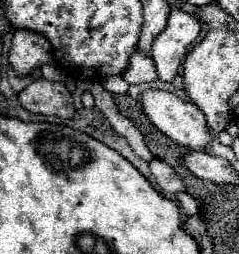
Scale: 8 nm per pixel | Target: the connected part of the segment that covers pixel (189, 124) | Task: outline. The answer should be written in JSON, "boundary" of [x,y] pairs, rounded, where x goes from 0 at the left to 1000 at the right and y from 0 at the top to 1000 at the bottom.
{"boundary":[[[607,350],[590,366],[590,413],[598,413],[598,437],[607,453],[632,469],[632,484],[674,516],[690,524],[699,539],[715,539],[724,555],[749,555],[757,571],[791,579],[791,587],[816,587],[816,594],[841,594],[874,571],[883,555],[883,524],[874,524],[874,500],[858,484],[858,453],[849,437],[782,398],[782,390],[757,390],[741,382],[732,366],[715,358],[682,358],[682,350]]]}

